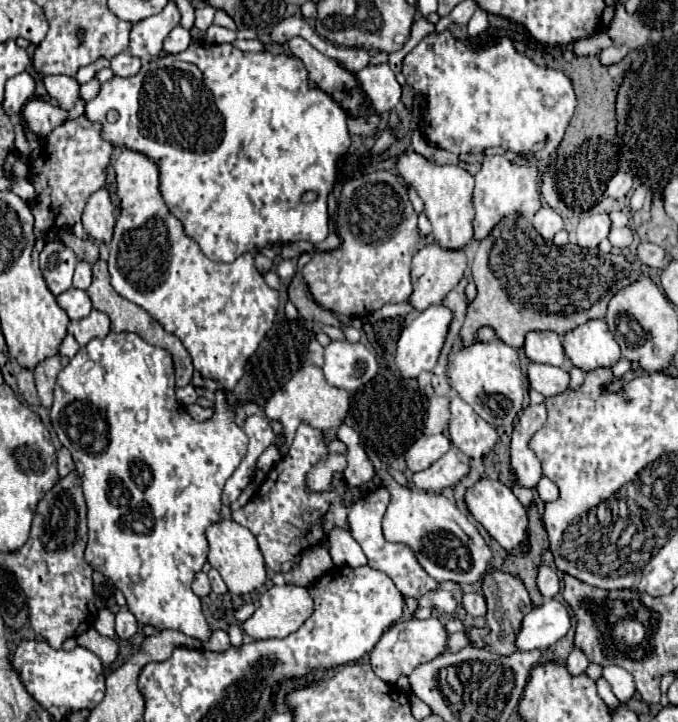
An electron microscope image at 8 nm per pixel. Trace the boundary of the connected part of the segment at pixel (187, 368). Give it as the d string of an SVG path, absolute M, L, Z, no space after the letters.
M99 260L99 262L95 264L95 268L93 268L93 284L91 284L89 290L87 290L87 294L89 294L91 302L93 302L93 308L105 312L105 314L111 318L111 330L113 330L113 332L135 332L135 334L139 334L145 342L151 342L153 346L163 346L165 350L169 350L171 356L173 356L173 360L175 360L177 386L179 386L179 388L187 386L187 384L191 382L191 376L193 376L193 364L191 364L191 356L189 356L189 352L185 350L185 346L181 344L181 340L179 340L175 334L169 334L169 332L167 332L159 322L155 322L155 320L151 318L151 314L147 314L143 308L139 308L139 306L131 304L129 300L121 298L121 296L113 290L113 286L111 286L109 280L111 280L111 276L109 276L109 270L107 270L107 262L105 262L105 260Z

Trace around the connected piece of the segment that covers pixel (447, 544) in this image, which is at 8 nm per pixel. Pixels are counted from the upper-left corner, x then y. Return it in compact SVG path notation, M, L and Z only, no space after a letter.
M369 452L369 456L375 462L375 472L381 476L383 486L391 492L391 504L389 504L385 516L383 516L383 534L385 534L385 538L389 542L403 542L403 544L411 546L411 550L417 554L417 560L423 566L423 570L431 578L435 578L437 582L445 582L445 580L451 580L455 584L475 584L475 582L479 582L487 574L491 564L493 564L493 552L485 544L485 540L481 538L477 526L453 502L449 502L445 496L441 496L441 494L427 494L427 492L417 490L417 488L403 488L403 486L399 486L397 482L393 482L389 478L387 466L373 452Z

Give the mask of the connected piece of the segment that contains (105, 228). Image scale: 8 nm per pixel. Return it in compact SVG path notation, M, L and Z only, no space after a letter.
M101 188L89 196L87 206L83 210L83 226L85 226L85 232L93 240L97 240L97 242L111 240L115 216L113 216L113 204L109 198L109 192L105 188Z

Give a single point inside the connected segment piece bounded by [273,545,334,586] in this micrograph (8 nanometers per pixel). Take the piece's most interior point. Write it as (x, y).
(314, 562)

